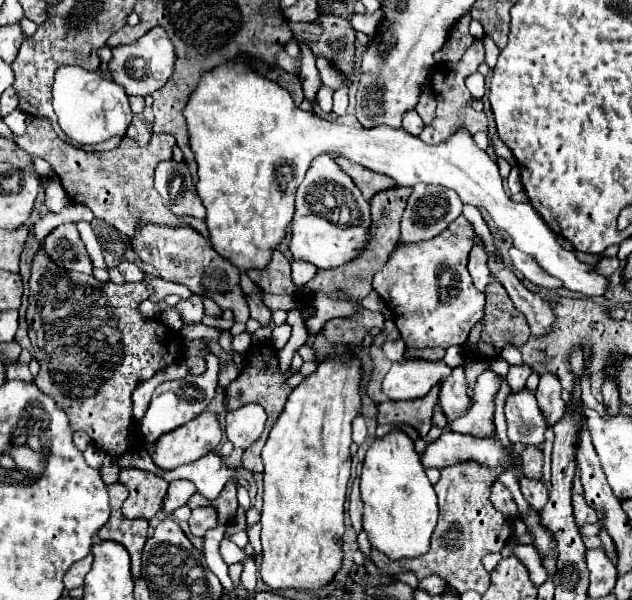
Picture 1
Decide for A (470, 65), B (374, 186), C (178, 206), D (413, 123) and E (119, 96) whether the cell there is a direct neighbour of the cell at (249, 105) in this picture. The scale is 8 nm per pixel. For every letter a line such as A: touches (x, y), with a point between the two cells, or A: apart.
A: touches (447, 137)
B: touches (368, 168)
C: touches (201, 200)
D: touches (409, 132)
E: apart

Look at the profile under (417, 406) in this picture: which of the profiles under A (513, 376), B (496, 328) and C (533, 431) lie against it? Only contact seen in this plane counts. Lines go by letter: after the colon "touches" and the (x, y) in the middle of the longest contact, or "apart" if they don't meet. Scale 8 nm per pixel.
A: apart
B: apart
C: apart

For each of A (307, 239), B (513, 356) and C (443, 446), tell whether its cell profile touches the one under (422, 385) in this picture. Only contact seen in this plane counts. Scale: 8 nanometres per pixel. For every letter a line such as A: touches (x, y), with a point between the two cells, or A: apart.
A: apart
B: apart
C: apart

